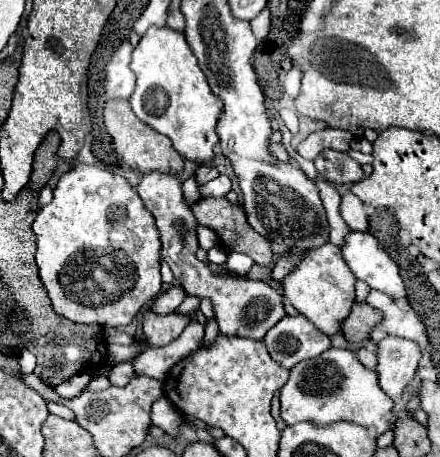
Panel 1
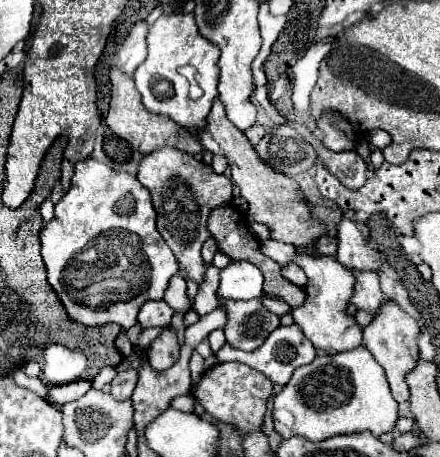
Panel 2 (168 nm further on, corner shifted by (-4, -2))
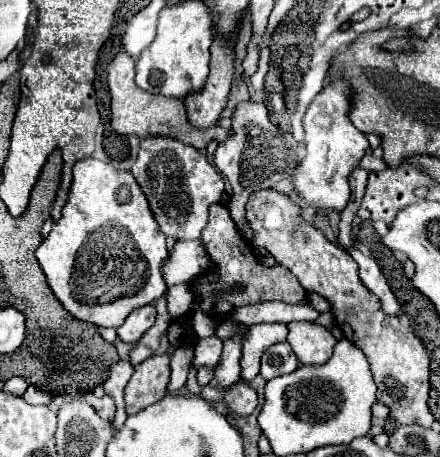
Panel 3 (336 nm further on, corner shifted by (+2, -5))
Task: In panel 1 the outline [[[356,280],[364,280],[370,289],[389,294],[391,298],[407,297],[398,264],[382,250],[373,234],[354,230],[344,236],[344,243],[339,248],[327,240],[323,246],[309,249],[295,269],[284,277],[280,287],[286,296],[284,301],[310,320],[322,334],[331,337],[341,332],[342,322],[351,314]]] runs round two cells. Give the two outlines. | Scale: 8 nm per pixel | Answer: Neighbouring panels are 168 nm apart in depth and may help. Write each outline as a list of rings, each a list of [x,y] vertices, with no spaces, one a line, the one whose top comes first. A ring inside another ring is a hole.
[[[350,230],[339,247],[346,267],[357,280],[364,280],[370,289],[401,299],[407,297],[399,266],[368,232]]]
[[[327,240],[323,246],[309,249],[295,269],[284,277],[280,287],[286,296],[284,301],[289,302],[299,315],[310,320],[322,334],[331,337],[341,332],[342,322],[351,314],[355,303],[356,280],[352,271],[346,267],[338,246]]]

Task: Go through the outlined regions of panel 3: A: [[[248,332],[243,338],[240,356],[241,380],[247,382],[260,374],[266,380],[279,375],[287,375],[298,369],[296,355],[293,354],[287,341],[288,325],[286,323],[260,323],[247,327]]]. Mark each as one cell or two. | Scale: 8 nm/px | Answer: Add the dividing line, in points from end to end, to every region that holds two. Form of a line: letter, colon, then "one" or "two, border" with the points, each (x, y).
A: two, border (284, 341), (271, 344), (261, 354), (258, 363), (259, 373)

